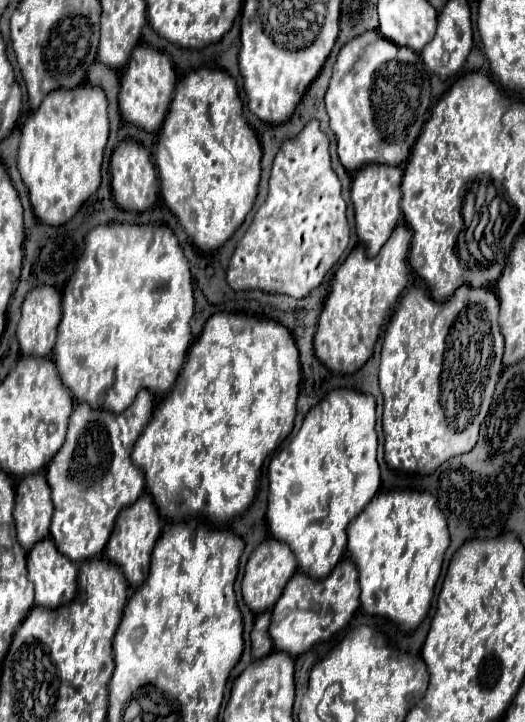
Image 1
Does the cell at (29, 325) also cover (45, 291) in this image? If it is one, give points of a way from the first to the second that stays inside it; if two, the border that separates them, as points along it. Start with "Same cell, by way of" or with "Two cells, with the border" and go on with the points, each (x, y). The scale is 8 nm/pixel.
Same cell, by way of (27, 313)

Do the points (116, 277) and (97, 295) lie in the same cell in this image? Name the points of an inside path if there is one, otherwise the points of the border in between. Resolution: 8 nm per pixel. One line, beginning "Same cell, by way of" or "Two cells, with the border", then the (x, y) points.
Same cell, by way of (107, 287)

